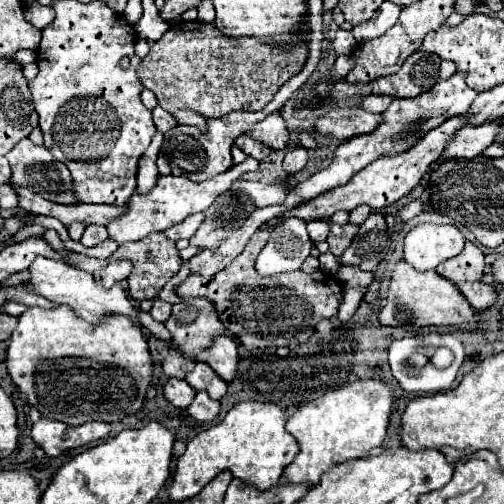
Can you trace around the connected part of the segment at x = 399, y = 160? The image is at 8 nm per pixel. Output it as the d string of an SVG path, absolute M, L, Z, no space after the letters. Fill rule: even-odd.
M463 113L463 115L455 117L455 119L447 119L447 123L431 129L415 147L411 147L411 151L405 151L403 155L397 155L397 157L377 159L365 171L359 171L345 187L331 189L331 191L327 191L327 193L311 199L309 203L303 203L301 207L295 207L285 217L299 217L303 221L329 219L339 209L351 211L357 205L369 205L373 209L379 209L379 207L387 207L387 205L395 203L397 199L401 199L403 195L407 195L425 177L425 173L431 169L431 163L435 163L441 157L443 147L447 147L447 143L455 137L455 131L459 131L461 127L465 127L469 123L469 119L471 119L471 115L467 115L467 113Z

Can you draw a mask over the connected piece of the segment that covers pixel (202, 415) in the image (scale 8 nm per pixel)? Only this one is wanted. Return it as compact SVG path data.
M199 391L199 393L195 395L195 399L193 399L193 403L187 407L187 411L189 411L189 415L191 415L193 419L209 423L209 421L213 421L213 419L217 417L217 413L219 413L219 401L213 401L205 391Z

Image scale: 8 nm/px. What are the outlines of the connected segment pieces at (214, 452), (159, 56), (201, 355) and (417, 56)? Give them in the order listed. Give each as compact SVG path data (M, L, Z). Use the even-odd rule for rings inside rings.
M247 399L237 403L221 423L201 431L187 443L185 453L177 461L169 499L195 497L213 477L229 469L233 477L243 479L257 489L267 489L279 483L285 467L295 459L299 443L285 429L287 409L277 403Z
M305 17L297 31L299 41L283 47L279 43L259 43L255 37L243 37L243 39L229 39L229 35L223 35L215 23L203 23L203 21L179 21L169 27L169 31L155 43L151 43L151 51L147 57L143 57L139 65L139 79L145 85L145 89L153 91L159 105L175 113L179 109L191 109L203 117L221 117L231 111L261 111L273 95L281 89L283 83L287 83L293 75L297 75L307 57L309 57L309 17Z
M217 335L211 345L197 353L195 361L205 361L215 369L223 381L231 381L237 371L237 343L227 335Z
M415 51L405 59L397 73L371 81L373 93L389 97L417 97L429 91L431 85L439 79L439 63L439 55Z

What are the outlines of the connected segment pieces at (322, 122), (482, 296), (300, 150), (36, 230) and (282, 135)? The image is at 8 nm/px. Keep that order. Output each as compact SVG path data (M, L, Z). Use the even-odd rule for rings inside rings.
M333 109L327 115L319 117L315 123L315 131L319 135L333 135L339 141L349 139L351 135L369 133L381 121L379 113L367 113L363 109Z
M481 281L457 283L457 289L477 311L483 311L495 303L495 289L487 283L481 283Z
M297 145L297 147L293 147L291 151L287 151L287 155L285 155L285 159L283 159L283 169L285 169L289 175L301 171L305 165L307 165L307 149L305 149L303 145Z
M38 224L28 225L24 228L21 228L15 234L15 243L19 243L31 236L42 235L45 232L45 228Z
M279 113L269 115L267 119L253 123L253 127L247 131L253 139L259 139L261 143L269 145L271 149L283 149L289 141L289 133L285 127L285 121Z

